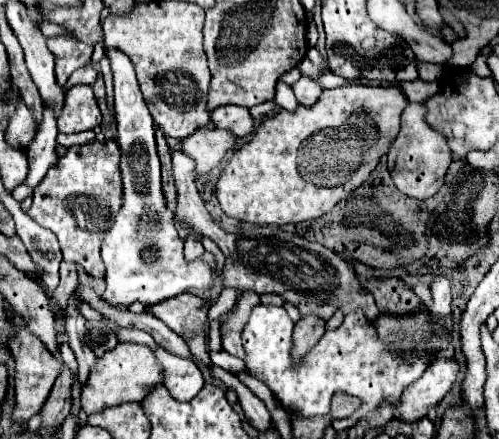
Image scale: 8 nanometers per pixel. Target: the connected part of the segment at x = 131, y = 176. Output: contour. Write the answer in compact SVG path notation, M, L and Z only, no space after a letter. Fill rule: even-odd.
M105 50L105 54L111 60L113 70L113 96L115 96L115 114L117 114L117 142L121 150L121 178L123 178L123 204L119 214L115 216L115 222L111 230L107 232L103 246L101 246L101 258L105 265L105 292L103 300L113 306L129 306L133 302L141 302L143 306L153 306L163 302L165 298L173 298L175 294L191 292L191 294L209 294L213 290L213 270L203 258L195 258L193 262L185 260L183 254L183 242L179 238L179 232L175 228L175 214L167 208L163 188L161 188L161 164L157 156L155 146L155 130L153 130L153 118L143 102L135 70L131 60L119 52L119 50Z

